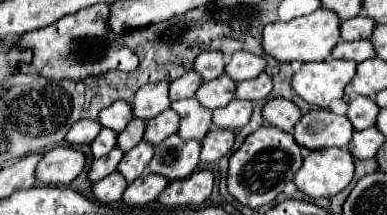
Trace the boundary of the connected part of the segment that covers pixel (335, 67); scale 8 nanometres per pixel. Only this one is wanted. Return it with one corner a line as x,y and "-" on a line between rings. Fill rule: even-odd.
324,60
324,62
306,62
292,78
292,88
306,102
328,108
336,98
344,96
346,84
352,80
356,62
350,60

